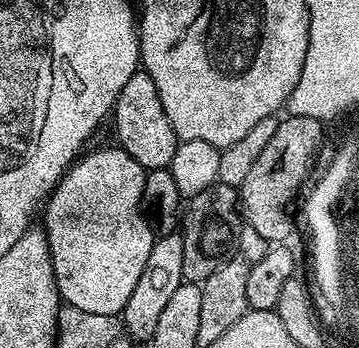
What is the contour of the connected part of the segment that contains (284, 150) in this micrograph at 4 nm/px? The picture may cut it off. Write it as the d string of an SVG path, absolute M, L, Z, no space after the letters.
M287 114L279 122L272 141L260 153L260 158L252 164L248 178L240 188L240 210L244 216L245 226L256 229L260 237L264 237L271 245L286 241L293 229L290 220L290 202L294 194L302 187L306 174L310 171L310 162L322 143L323 120L316 117L296 117Z

